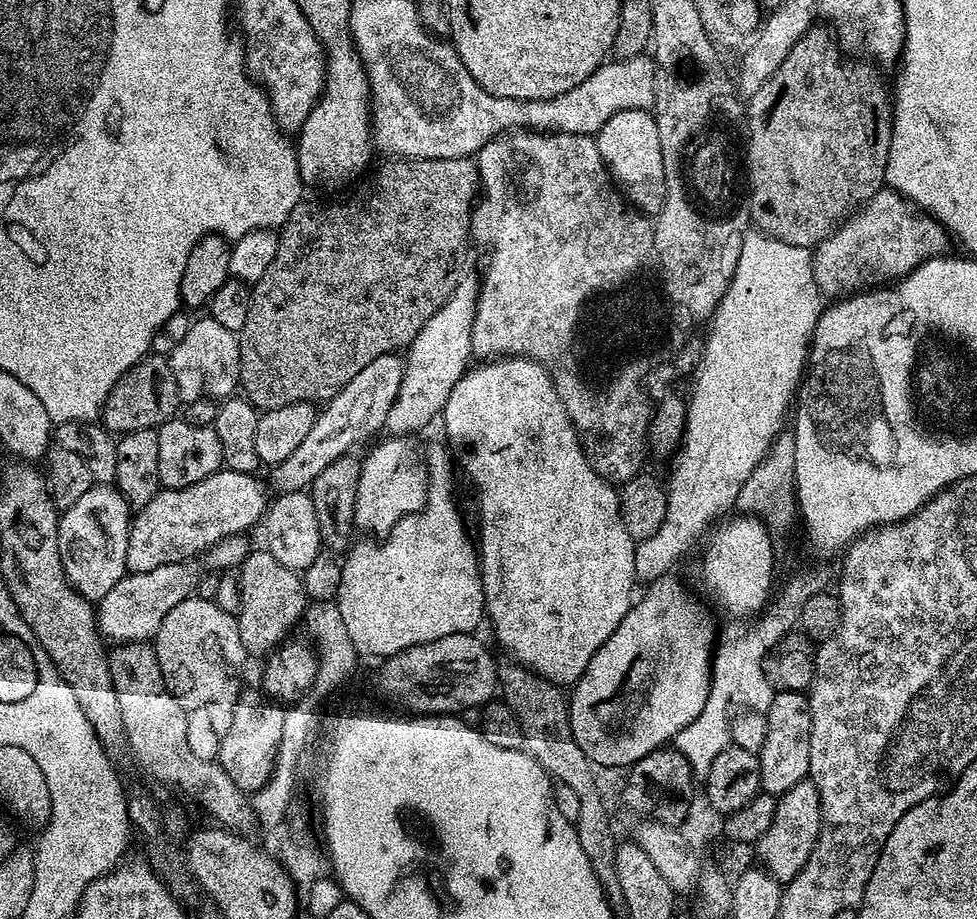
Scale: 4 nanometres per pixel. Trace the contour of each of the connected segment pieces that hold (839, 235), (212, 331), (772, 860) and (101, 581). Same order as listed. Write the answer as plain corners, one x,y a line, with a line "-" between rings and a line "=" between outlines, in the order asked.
881,190
875,192
859,210
853,211
835,232
831,232
812,252
814,282
828,298
843,298
877,286
895,282
901,276
909,276
917,266
932,256
942,256
949,251
950,233
923,211
917,210
898,192
=
210,318
196,320
184,332
184,337
172,348
172,356
167,357
168,365
174,370
174,382
178,382
181,401
202,398
228,398
237,391
240,382
240,342
237,333
226,330
219,322
=
811,778
798,782
798,786
790,786
783,796
776,801
774,822
770,822
770,830
761,840
756,841
754,851
760,855
759,863
767,868
777,880
787,882
806,866
806,858
814,850
820,833
820,799
818,790
=
93,486
74,502
74,506
60,512
58,542
66,578
78,594
99,602
118,586
128,572
126,546
130,527
130,509
126,498
114,486

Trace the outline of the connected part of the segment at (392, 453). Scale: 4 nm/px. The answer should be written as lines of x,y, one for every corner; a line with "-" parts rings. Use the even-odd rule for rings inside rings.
393,435
389,444
376,448
368,457
363,457
358,478
358,494
354,502
354,525
364,532
369,532
369,537
383,538
388,531
397,524
404,516
411,512
419,512
428,499
428,477
422,467
422,456
416,453
416,448
411,444
412,440
403,435

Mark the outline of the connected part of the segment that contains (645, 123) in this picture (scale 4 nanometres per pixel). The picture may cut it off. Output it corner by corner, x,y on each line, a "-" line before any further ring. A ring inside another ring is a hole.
643,108
622,110
600,127
594,139
598,146
598,154
602,154
604,165
608,168
608,175
622,189
628,203
641,213
660,212
666,202
666,174
662,166
662,146
658,146
658,128
651,111

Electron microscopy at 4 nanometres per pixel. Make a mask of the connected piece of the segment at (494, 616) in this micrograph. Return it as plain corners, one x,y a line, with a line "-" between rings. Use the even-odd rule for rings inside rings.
522,356
497,358
477,363
477,365
477,368
476,365
469,367
458,382
458,386
450,390
450,398
446,398
442,421
444,420
444,432
448,435
447,447
454,453
459,467
460,464
464,467
465,474
476,483
476,488
480,491
478,559
480,581
484,587
486,616
489,621
492,619
496,640
508,651
505,653
511,659
537,672
539,676
544,676
552,684
572,686
580,679
586,666
590,666
590,658
594,658
594,654
604,645
606,638
610,638
610,634
618,630
618,622
622,622
622,618
626,618
626,614
632,608
634,603
632,587
637,587
638,584
634,570
637,541
633,540
622,522
619,491
612,481
599,476
585,455
582,437
576,431
576,426
568,417
566,406
558,396
556,381
552,379
552,373
538,361

